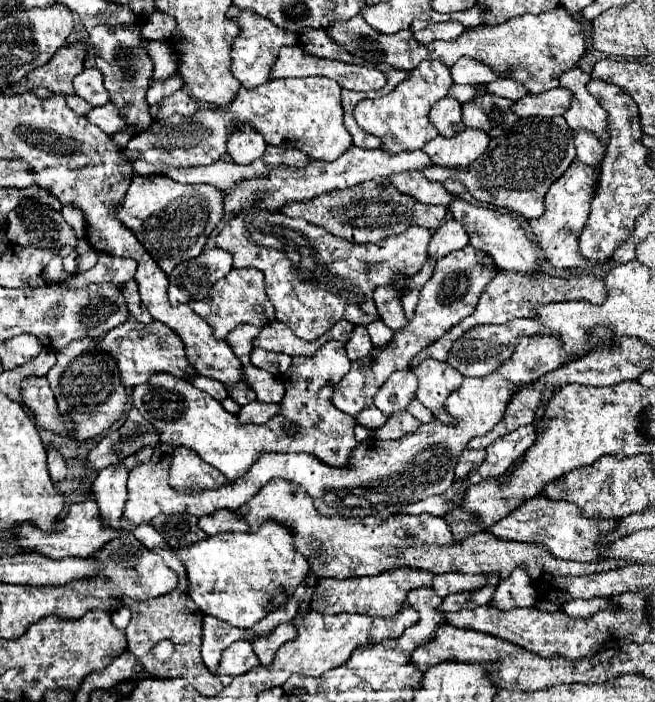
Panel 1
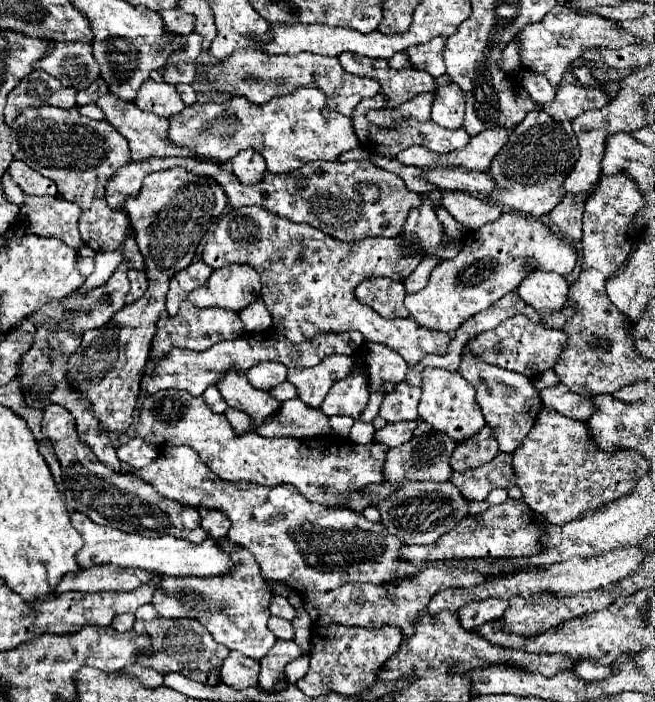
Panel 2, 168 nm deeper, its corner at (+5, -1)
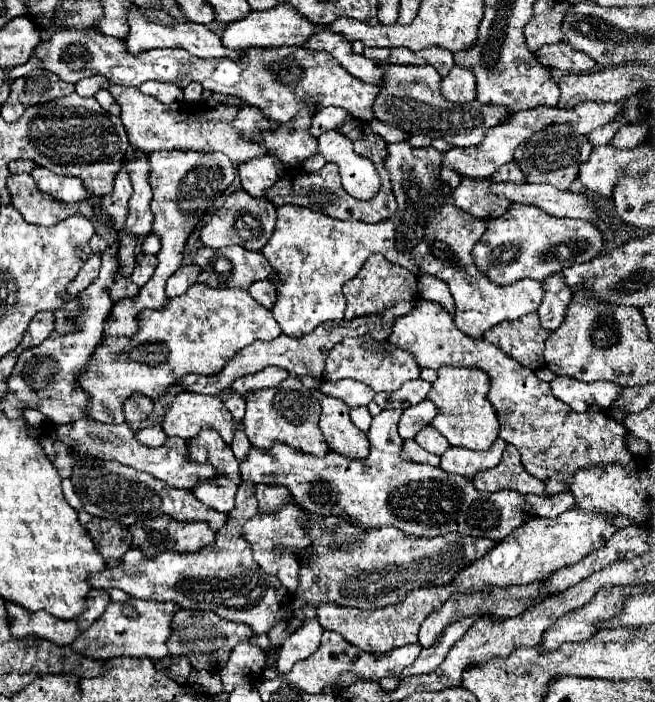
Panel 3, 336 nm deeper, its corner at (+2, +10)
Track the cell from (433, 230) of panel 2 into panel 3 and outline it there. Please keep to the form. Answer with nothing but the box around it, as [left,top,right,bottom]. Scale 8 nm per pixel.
[263,142,543,338]

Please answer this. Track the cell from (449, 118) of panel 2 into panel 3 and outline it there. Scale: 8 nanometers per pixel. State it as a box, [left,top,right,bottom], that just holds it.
[441,66,477,102]

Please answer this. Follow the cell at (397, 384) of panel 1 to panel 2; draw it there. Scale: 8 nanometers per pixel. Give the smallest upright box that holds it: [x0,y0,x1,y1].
[380,381,420,421]

